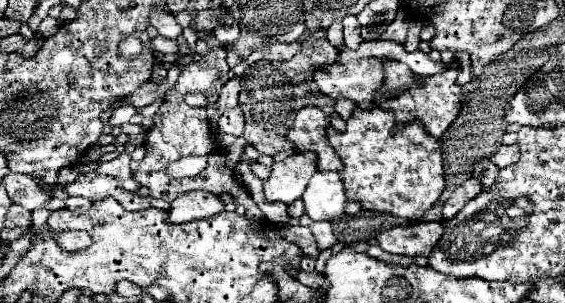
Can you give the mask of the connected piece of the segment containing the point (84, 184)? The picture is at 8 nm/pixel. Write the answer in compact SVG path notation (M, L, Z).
M88 172L88 174L78 174L74 184L68 184L64 188L70 196L84 196L92 202L104 200L104 198L114 198L118 200L124 208L126 208L126 190L122 190L118 186L118 182L110 176L102 176L96 172Z

